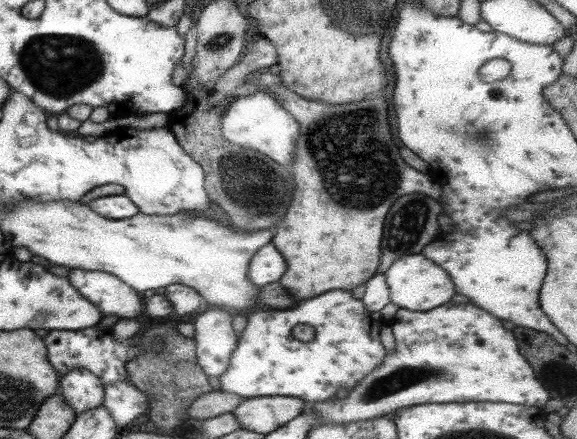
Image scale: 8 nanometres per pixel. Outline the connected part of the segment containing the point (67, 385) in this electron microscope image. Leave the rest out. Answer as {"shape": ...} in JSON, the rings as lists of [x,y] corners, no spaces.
{"shape":[[[75,368],[59,378],[58,392],[76,415],[97,408],[104,397],[103,385],[87,368]]]}

